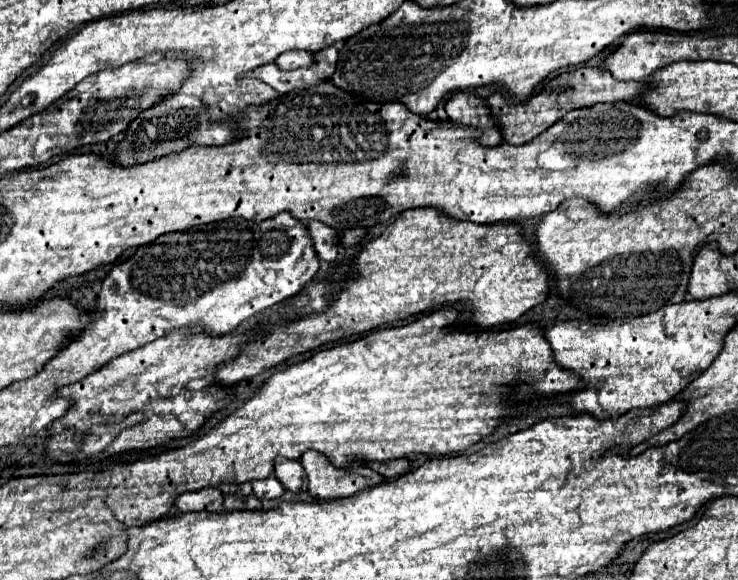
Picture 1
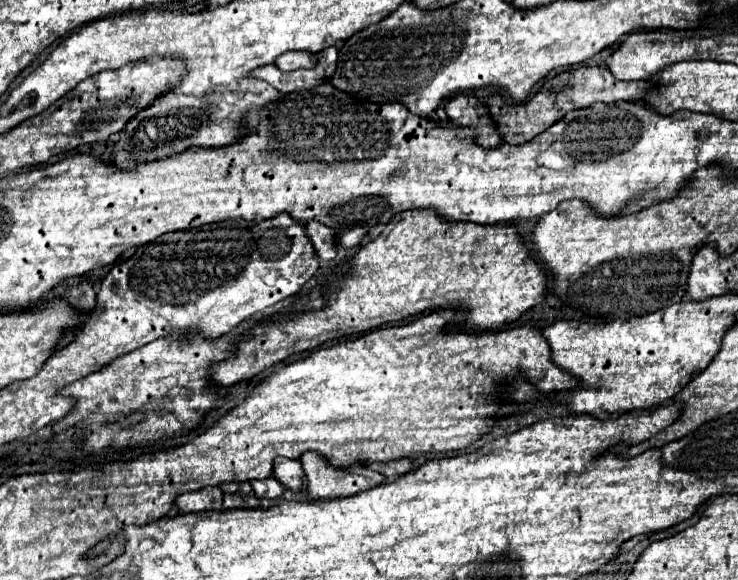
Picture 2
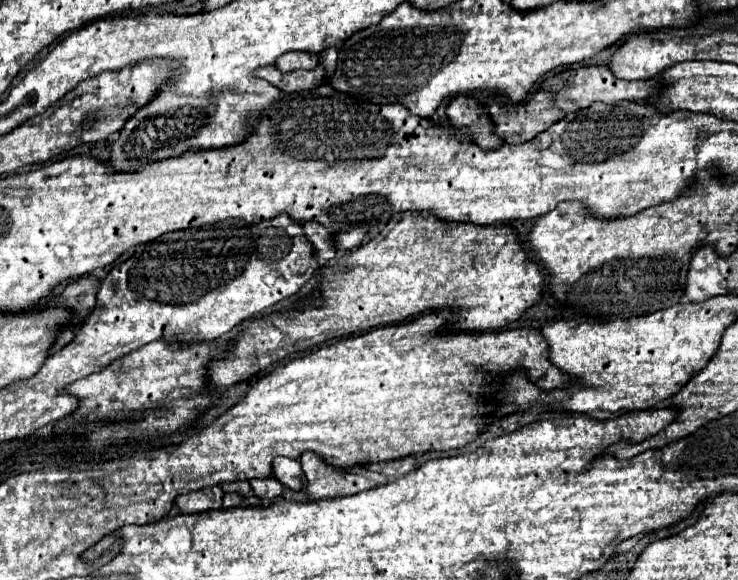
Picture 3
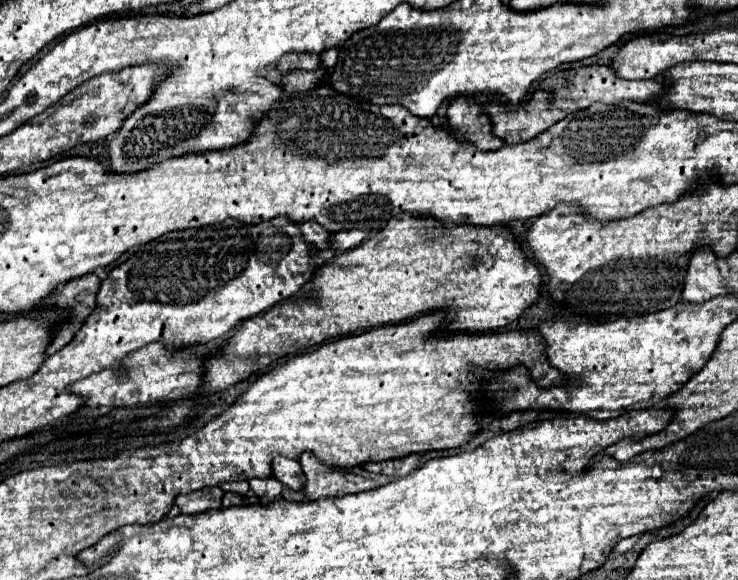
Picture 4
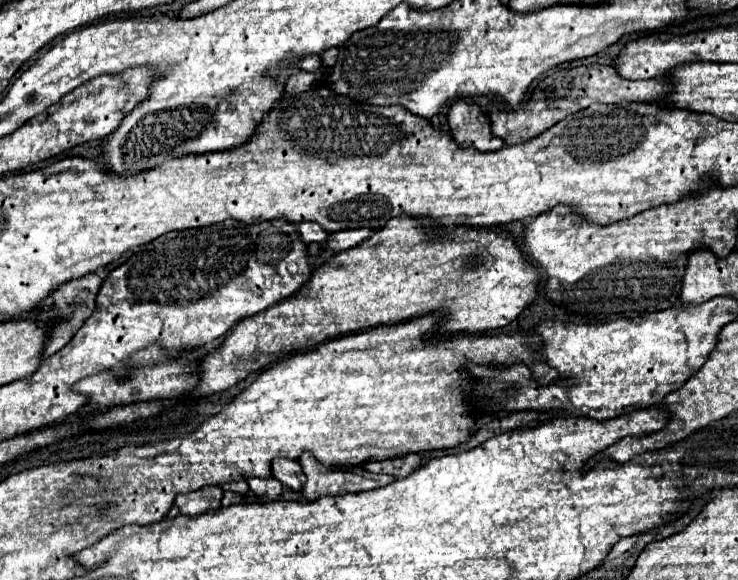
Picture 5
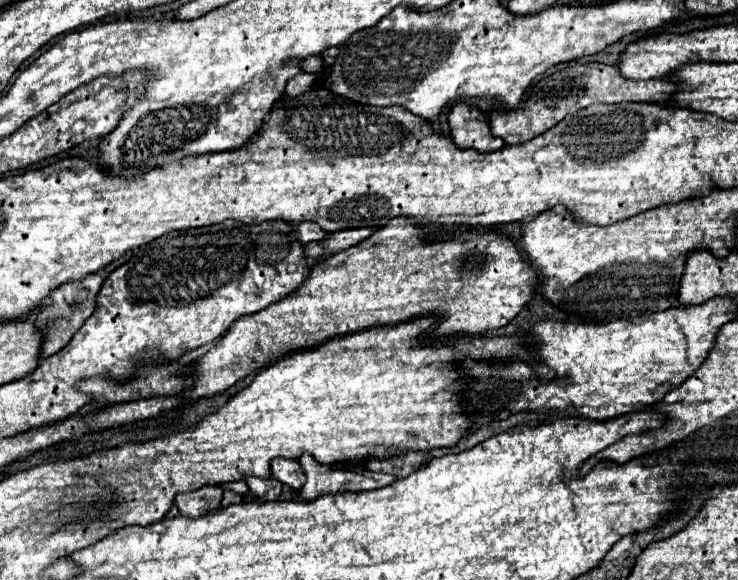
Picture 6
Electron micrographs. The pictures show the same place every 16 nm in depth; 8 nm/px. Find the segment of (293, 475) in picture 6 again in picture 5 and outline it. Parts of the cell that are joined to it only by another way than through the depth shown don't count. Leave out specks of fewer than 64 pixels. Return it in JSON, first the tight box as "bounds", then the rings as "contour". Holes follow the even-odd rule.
{"bounds":[272,458,306,490],"contour":[[[274,458],[272,460],[272,476],[292,490],[300,490],[306,482],[306,476],[298,464],[298,460],[290,458]]]}

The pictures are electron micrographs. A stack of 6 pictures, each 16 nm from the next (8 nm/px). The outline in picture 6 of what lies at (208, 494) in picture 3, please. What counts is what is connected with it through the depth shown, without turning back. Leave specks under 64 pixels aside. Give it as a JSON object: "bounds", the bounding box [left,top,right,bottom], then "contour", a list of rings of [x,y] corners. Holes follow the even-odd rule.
{"bounds":[174,486,222,518],"contour":[[[204,486],[200,490],[194,490],[188,494],[176,494],[174,502],[182,516],[200,518],[200,516],[206,516],[210,510],[220,508],[222,488],[220,486]]]}

